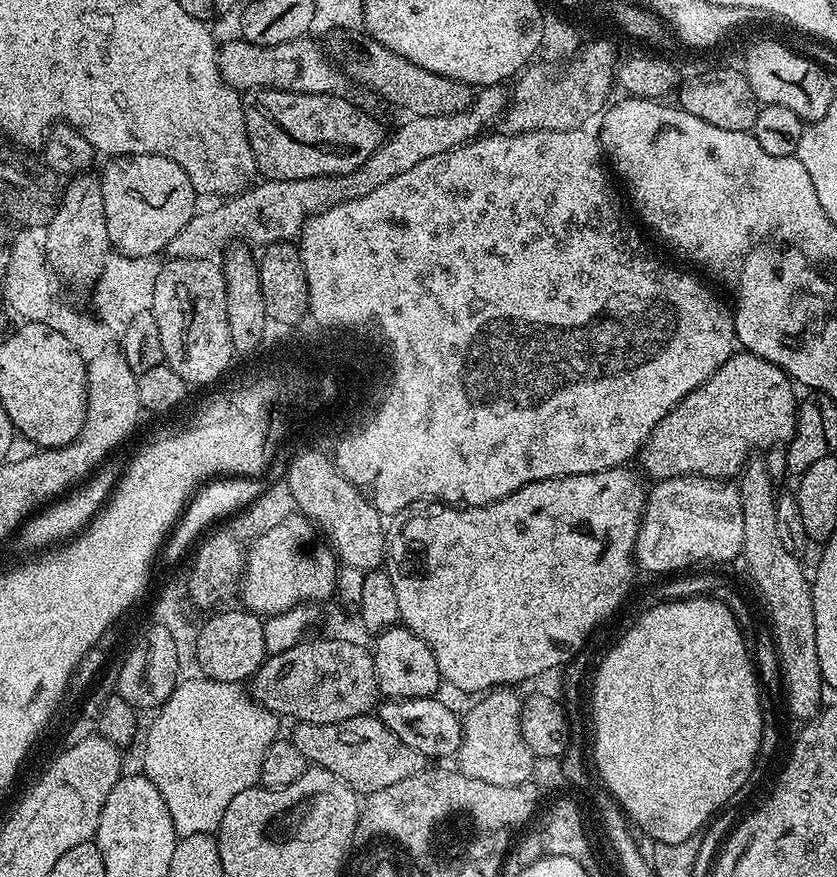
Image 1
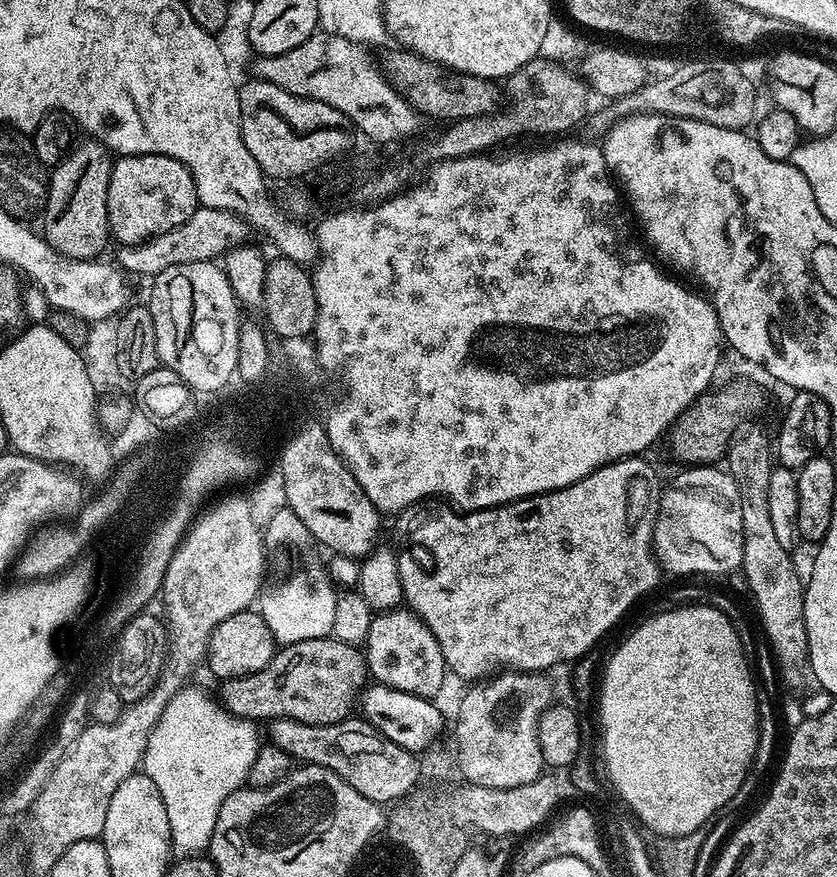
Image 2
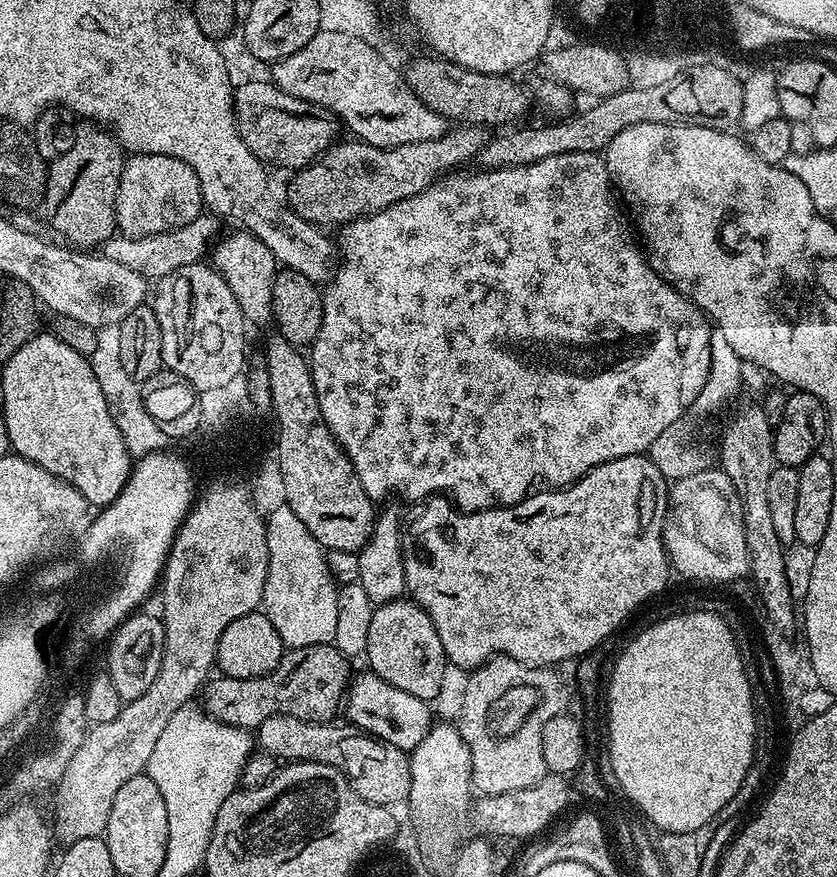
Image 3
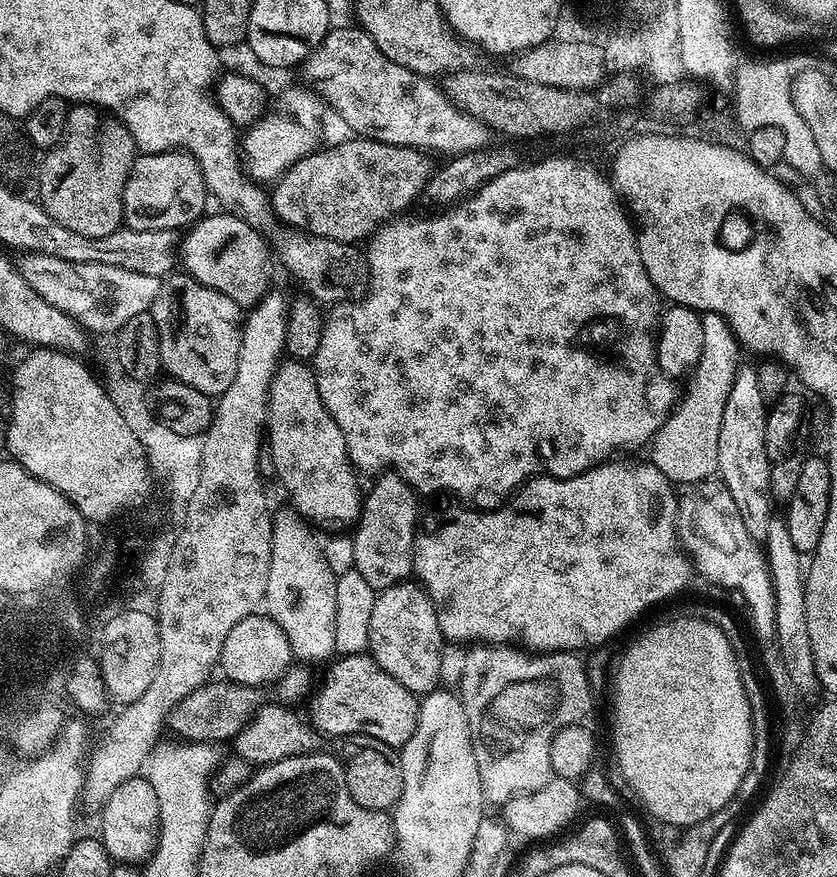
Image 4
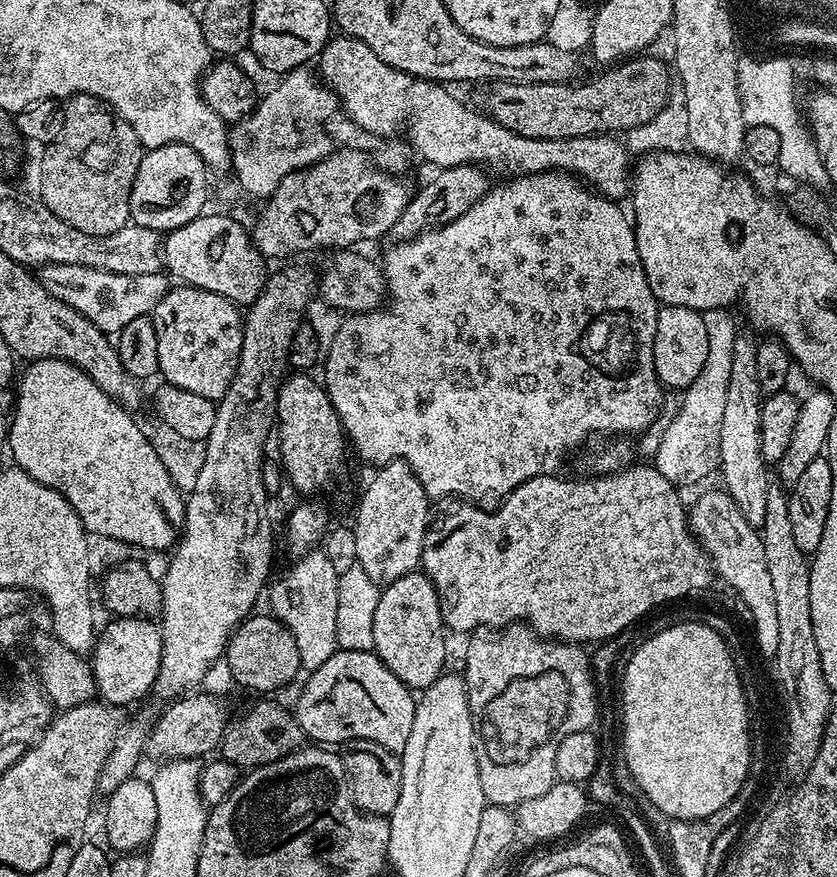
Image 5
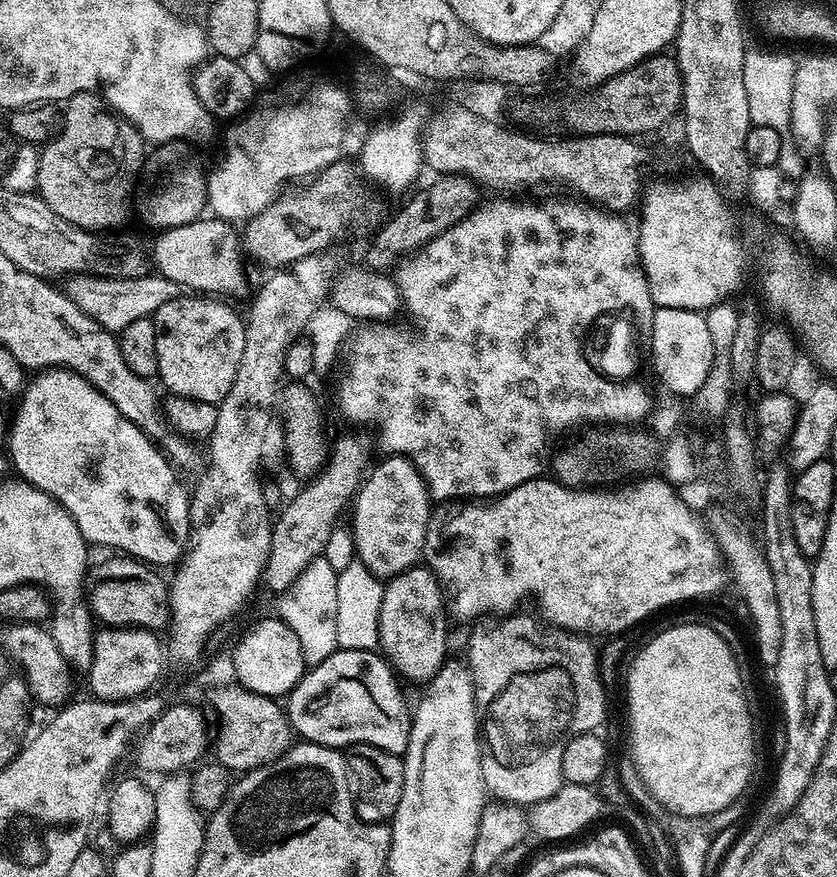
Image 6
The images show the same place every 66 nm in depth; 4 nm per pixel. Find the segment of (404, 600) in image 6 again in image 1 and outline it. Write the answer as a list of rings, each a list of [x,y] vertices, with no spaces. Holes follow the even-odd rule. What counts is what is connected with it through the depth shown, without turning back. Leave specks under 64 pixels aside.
[[[393,626],[381,631],[375,640],[370,649],[381,697],[389,700],[417,700],[427,696],[435,697],[439,693],[436,691],[442,688],[442,681],[438,662],[434,662],[430,646],[426,646],[418,634],[403,626]]]

